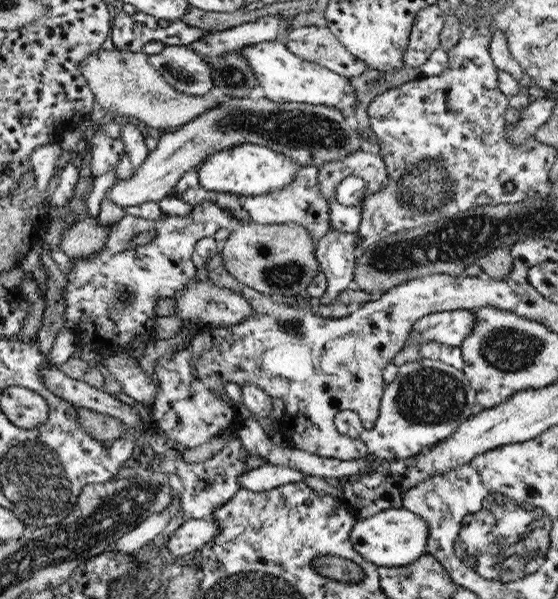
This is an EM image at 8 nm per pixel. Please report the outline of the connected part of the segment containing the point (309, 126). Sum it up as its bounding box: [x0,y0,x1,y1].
[104,97,364,207]

